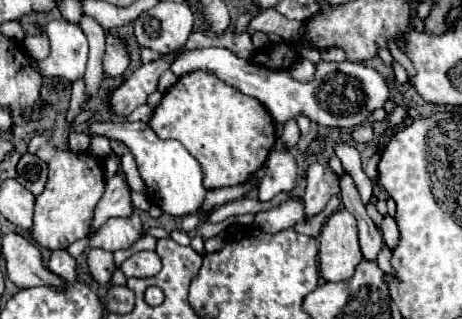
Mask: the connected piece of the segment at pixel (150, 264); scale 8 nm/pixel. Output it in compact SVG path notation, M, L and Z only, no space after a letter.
M139 251L131 255L123 265L121 271L125 273L127 279L131 277L153 277L161 269L161 259L157 257L155 251Z

